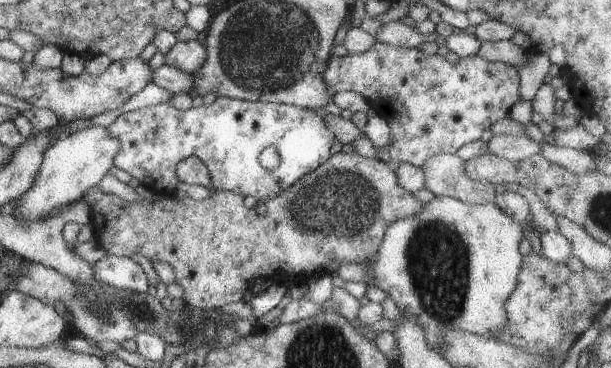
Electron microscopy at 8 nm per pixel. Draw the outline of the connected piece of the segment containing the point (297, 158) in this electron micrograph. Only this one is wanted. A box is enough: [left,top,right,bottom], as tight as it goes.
[106,97,335,203]

